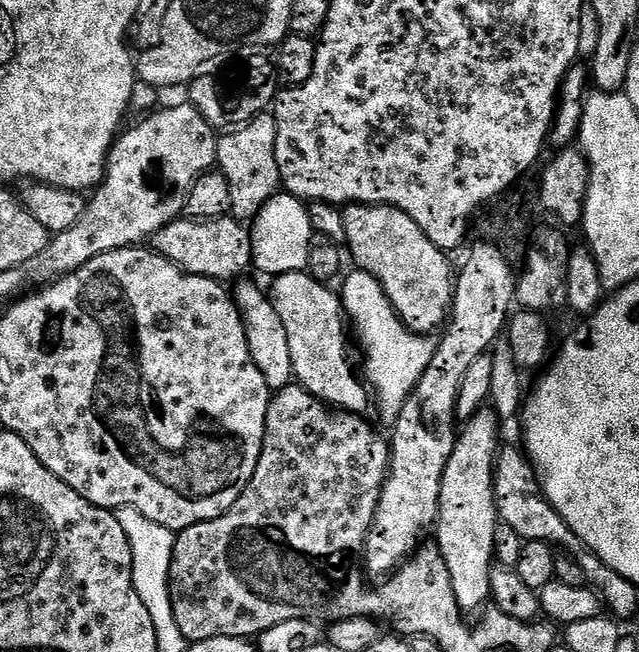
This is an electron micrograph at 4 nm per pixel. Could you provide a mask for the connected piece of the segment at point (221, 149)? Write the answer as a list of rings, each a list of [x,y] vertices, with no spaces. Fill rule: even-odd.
[[[271,111],[262,112],[239,128],[225,131],[216,141],[218,170],[228,179],[231,215],[241,222],[252,222],[281,187],[276,161],[278,126]]]

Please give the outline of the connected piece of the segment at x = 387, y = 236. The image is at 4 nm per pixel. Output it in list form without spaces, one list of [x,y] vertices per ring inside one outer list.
[[[349,204],[343,209],[344,226],[346,232],[345,245],[347,255],[350,257],[359,271],[370,274],[382,286],[382,290],[386,294],[386,298],[391,302],[392,309],[395,310],[396,315],[399,316],[400,321],[403,322],[408,331],[417,334],[432,334],[437,331],[449,319],[452,310],[452,290],[454,287],[454,264],[450,261],[449,253],[443,252],[438,246],[434,246],[434,242],[430,242],[430,238],[426,238],[426,234],[422,234],[422,230],[418,226],[418,222],[414,222],[414,218],[410,218],[410,214],[406,214],[402,210],[398,210],[389,204]]]

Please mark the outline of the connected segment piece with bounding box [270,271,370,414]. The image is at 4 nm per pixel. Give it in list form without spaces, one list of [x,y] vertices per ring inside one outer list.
[[[307,271],[282,273],[271,284],[270,299],[286,329],[292,374],[300,387],[333,409],[367,413],[370,388],[352,369],[352,356],[348,353],[350,328],[341,297],[337,293],[335,296],[327,283],[316,280]]]

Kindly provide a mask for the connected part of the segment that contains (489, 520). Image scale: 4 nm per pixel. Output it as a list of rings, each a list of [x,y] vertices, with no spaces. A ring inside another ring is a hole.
[[[485,406],[478,410],[478,414],[474,414],[474,418],[463,421],[462,427],[459,429],[456,441],[454,442],[454,454],[450,454],[450,462],[446,462],[446,474],[442,474],[442,490],[440,491],[440,515],[436,517],[434,525],[434,533],[436,532],[435,547],[440,549],[442,558],[446,562],[446,570],[450,572],[450,586],[454,588],[454,598],[458,602],[460,611],[465,614],[471,614],[472,611],[483,609],[489,603],[492,591],[490,590],[490,578],[494,567],[494,557],[496,548],[494,544],[495,528],[498,523],[496,514],[496,457],[502,447],[502,433],[500,430],[500,420],[491,407]]]

